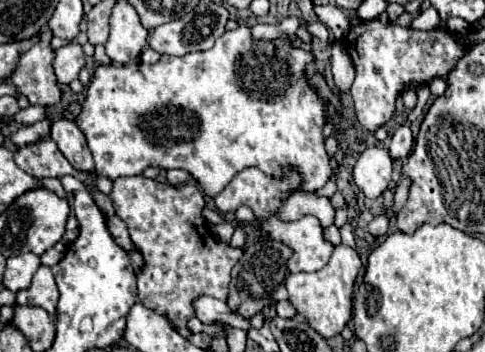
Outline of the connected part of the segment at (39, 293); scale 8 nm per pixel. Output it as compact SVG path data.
M47 265L39 267L29 289L17 291L17 305L43 307L49 315L55 315L57 299L59 299L59 291L55 285L55 277Z

